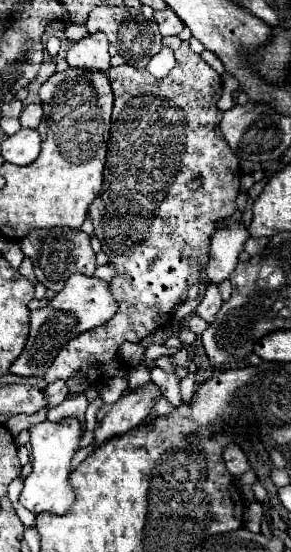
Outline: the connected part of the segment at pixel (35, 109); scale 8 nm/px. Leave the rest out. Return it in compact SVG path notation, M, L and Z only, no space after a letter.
M27 105L21 113L21 127L29 127L29 129L37 129L39 123L43 119L43 107L41 105Z

